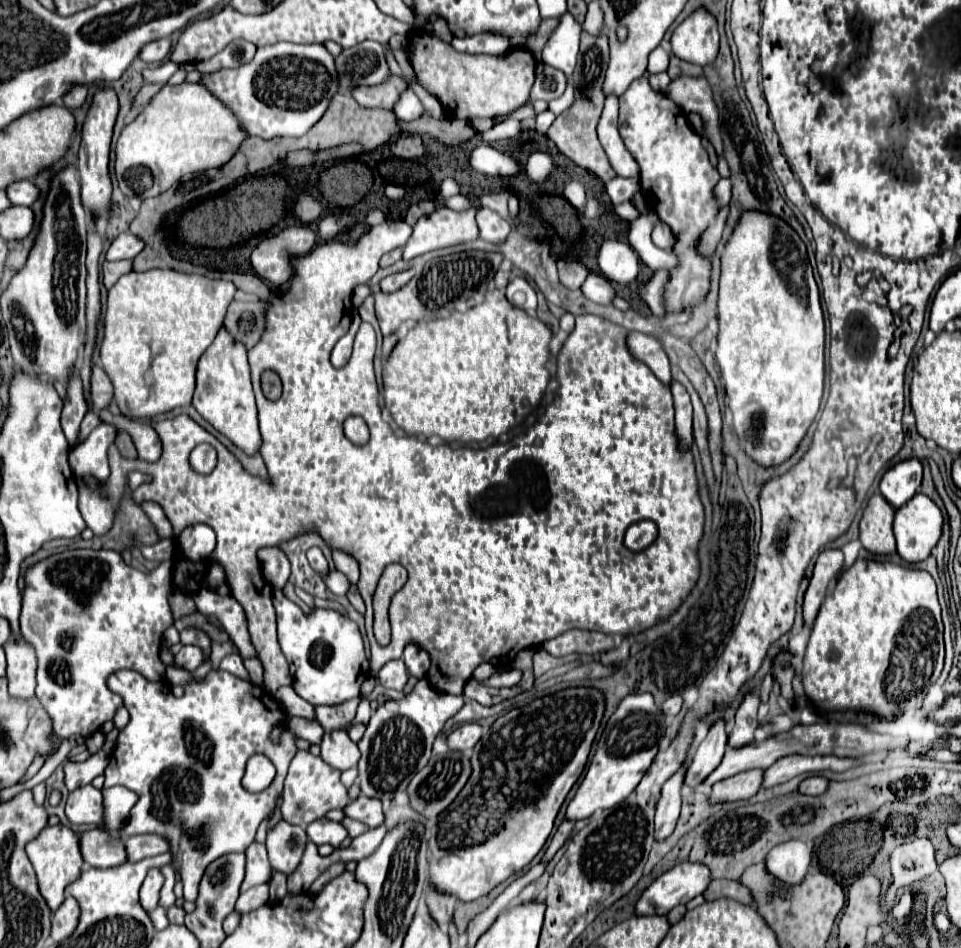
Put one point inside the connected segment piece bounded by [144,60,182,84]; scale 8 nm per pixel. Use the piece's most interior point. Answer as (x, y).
(161, 74)

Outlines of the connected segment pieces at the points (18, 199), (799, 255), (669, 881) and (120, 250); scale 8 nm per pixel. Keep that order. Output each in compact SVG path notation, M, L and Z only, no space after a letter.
M30 180L14 182L6 188L6 192L8 192L10 202L20 204L20 206L32 206L40 198L40 188Z
M742 214L722 250L720 262L720 332L716 360L722 368L724 388L730 398L734 432L740 446L752 460L762 466L774 466L790 458L804 438L820 408L826 375L830 376L830 346L825 346L825 324L819 289L812 276L812 266L808 262L804 242L796 230L788 226L788 222L772 218L772 214Z
M684 862L656 878L636 904L636 914L668 914L678 904L688 904L712 882L708 866Z
M126 232L112 242L110 250L106 252L106 260L134 260L142 250L144 250L144 240Z

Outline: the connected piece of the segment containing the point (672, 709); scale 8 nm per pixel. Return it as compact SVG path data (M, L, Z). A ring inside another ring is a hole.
M672 696L672 698L668 698L668 700L662 704L662 712L664 712L666 716L676 716L676 714L680 712L680 708L682 708L682 703L682 696Z

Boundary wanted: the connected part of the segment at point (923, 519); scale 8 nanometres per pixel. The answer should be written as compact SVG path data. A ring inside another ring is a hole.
M918 492L908 504L896 510L894 536L898 554L910 564L926 560L942 538L942 524L942 510Z

